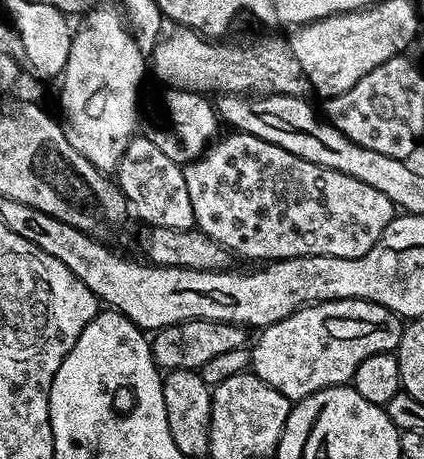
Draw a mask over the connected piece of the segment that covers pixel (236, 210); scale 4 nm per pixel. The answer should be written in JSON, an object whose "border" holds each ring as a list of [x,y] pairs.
{"border":[[[242,133],[227,134],[231,135],[225,136],[226,134],[224,134],[222,137],[216,138],[203,154],[186,164],[182,168],[181,174],[185,181],[185,191],[189,193],[189,201],[193,205],[194,226],[209,237],[213,237],[213,241],[217,241],[236,256],[244,255],[247,259],[263,259],[259,261],[292,259],[302,255],[328,255],[329,257],[345,257],[346,259],[361,257],[365,253],[369,253],[369,249],[373,249],[373,245],[377,245],[381,233],[385,233],[389,221],[394,219],[397,214],[395,203],[389,201],[389,197],[385,197],[385,193],[373,189],[373,185],[365,185],[365,181],[357,181],[357,177],[349,177],[345,173],[337,173],[333,169],[313,165],[309,161],[281,149],[281,145],[269,145],[269,141],[261,141],[261,137]]]}

